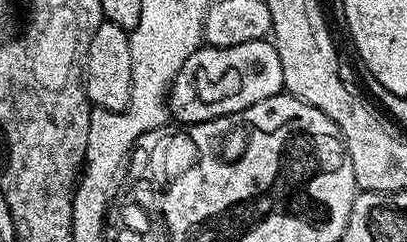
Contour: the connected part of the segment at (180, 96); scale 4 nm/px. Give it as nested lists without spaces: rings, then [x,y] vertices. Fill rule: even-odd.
[[[270,39],[241,42],[241,46],[224,48],[201,46],[196,52],[189,54],[185,66],[181,66],[181,70],[175,75],[169,93],[169,112],[174,119],[176,116],[180,120],[180,125],[204,124],[219,116],[234,116],[265,98],[280,95],[283,91],[281,58],[277,58],[277,50]]]

